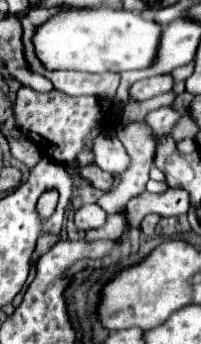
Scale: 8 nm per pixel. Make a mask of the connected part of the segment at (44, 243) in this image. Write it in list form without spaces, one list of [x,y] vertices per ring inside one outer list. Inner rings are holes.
[[[60,233],[43,234],[43,236],[39,238],[39,242],[37,242],[37,250],[35,250],[35,254],[33,254],[33,260],[37,260],[41,254],[45,254],[55,242],[59,242],[60,240]]]

